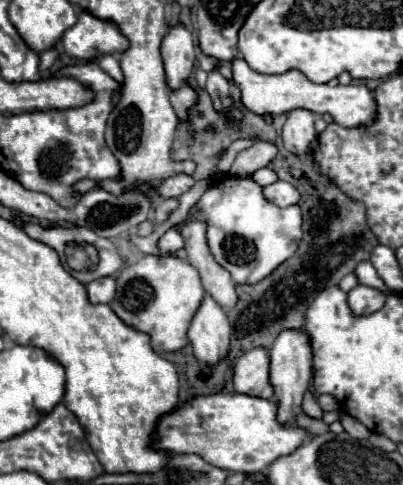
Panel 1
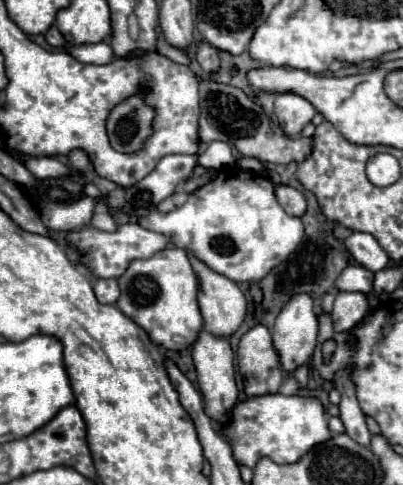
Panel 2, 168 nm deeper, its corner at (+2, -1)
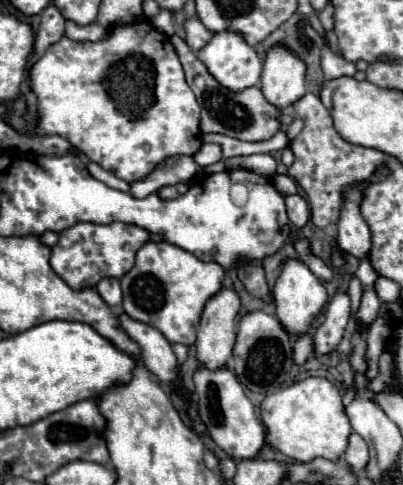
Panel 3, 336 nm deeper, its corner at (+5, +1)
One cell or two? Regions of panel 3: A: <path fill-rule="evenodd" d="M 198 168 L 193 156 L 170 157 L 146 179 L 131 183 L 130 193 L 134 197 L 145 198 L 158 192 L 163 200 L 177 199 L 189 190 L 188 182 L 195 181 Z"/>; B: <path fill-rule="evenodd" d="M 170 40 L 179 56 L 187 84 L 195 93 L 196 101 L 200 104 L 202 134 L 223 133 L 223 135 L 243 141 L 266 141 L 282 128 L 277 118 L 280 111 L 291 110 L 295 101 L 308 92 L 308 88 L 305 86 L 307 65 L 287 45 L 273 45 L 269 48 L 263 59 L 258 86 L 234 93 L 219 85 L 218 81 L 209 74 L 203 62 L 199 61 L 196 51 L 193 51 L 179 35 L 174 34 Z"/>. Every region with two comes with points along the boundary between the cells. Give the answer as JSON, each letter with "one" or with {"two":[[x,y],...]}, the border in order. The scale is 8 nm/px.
{"A":{"two":[[187,184],[185,182],[165,184],[158,192]]},"B":{"two":[[259,85],[264,97],[280,110]]}}

